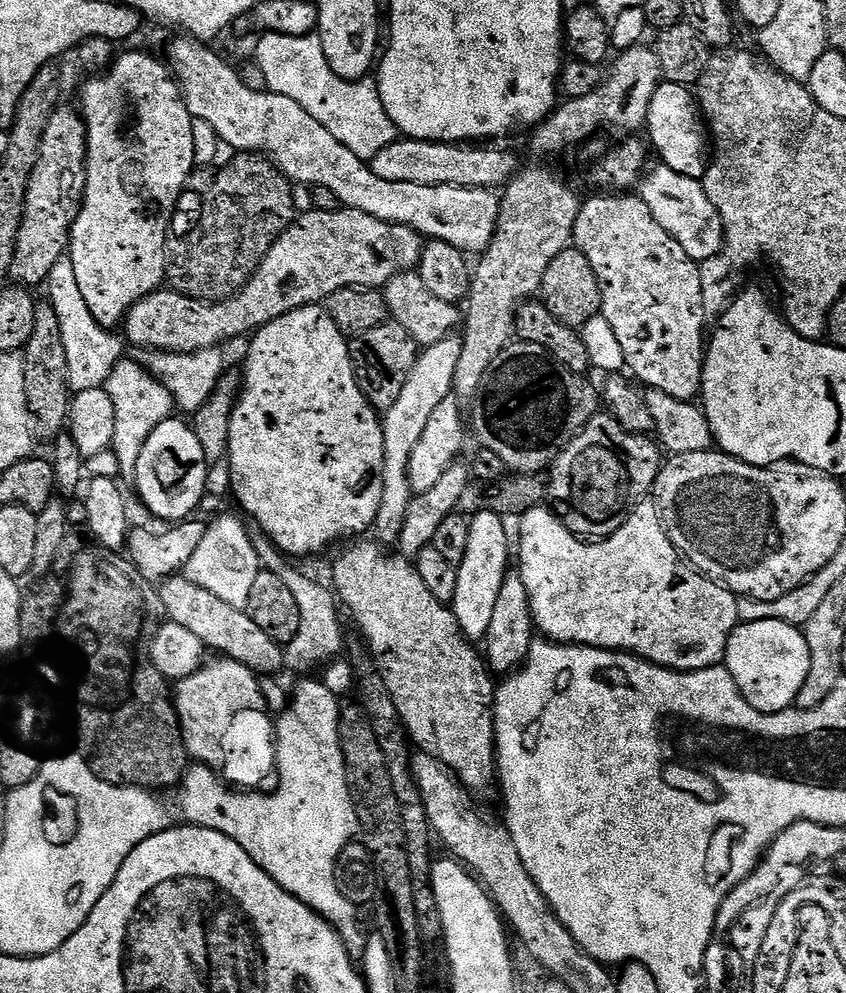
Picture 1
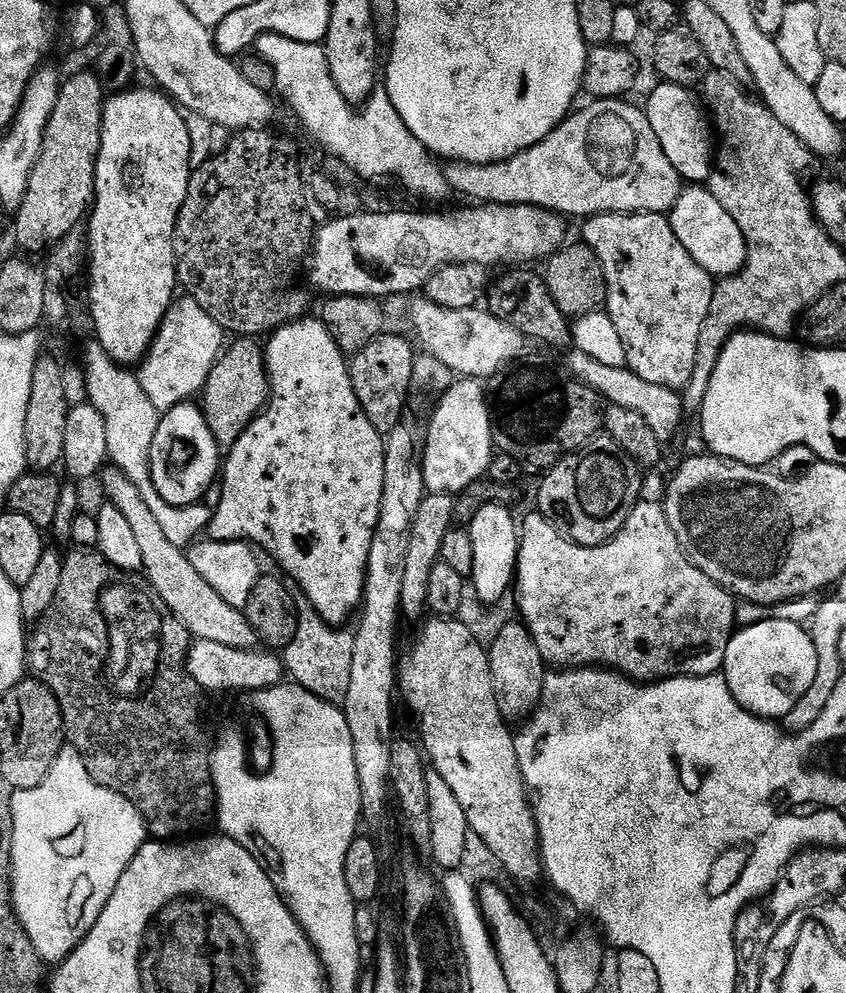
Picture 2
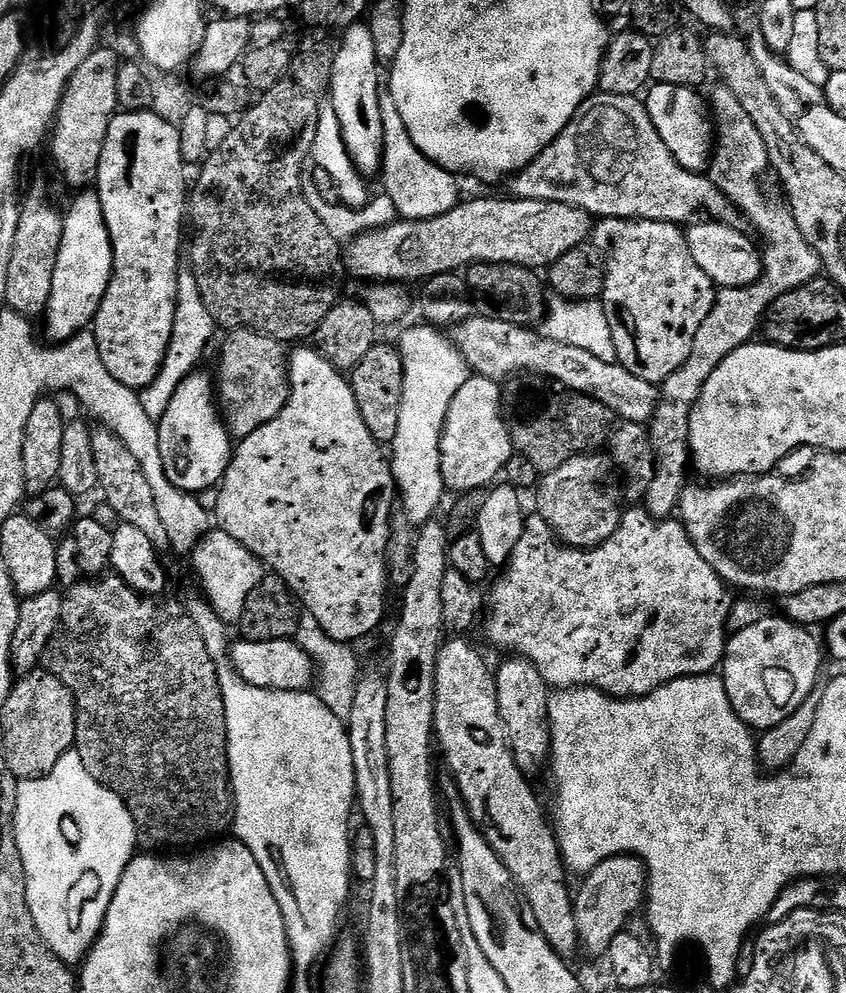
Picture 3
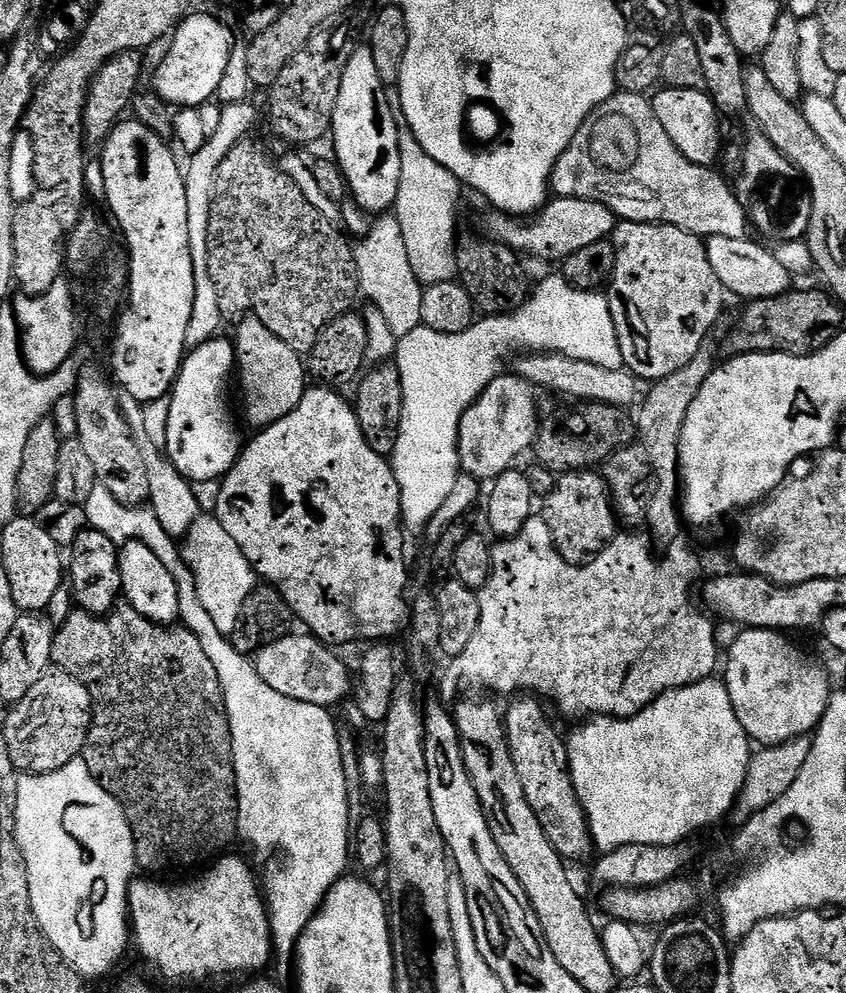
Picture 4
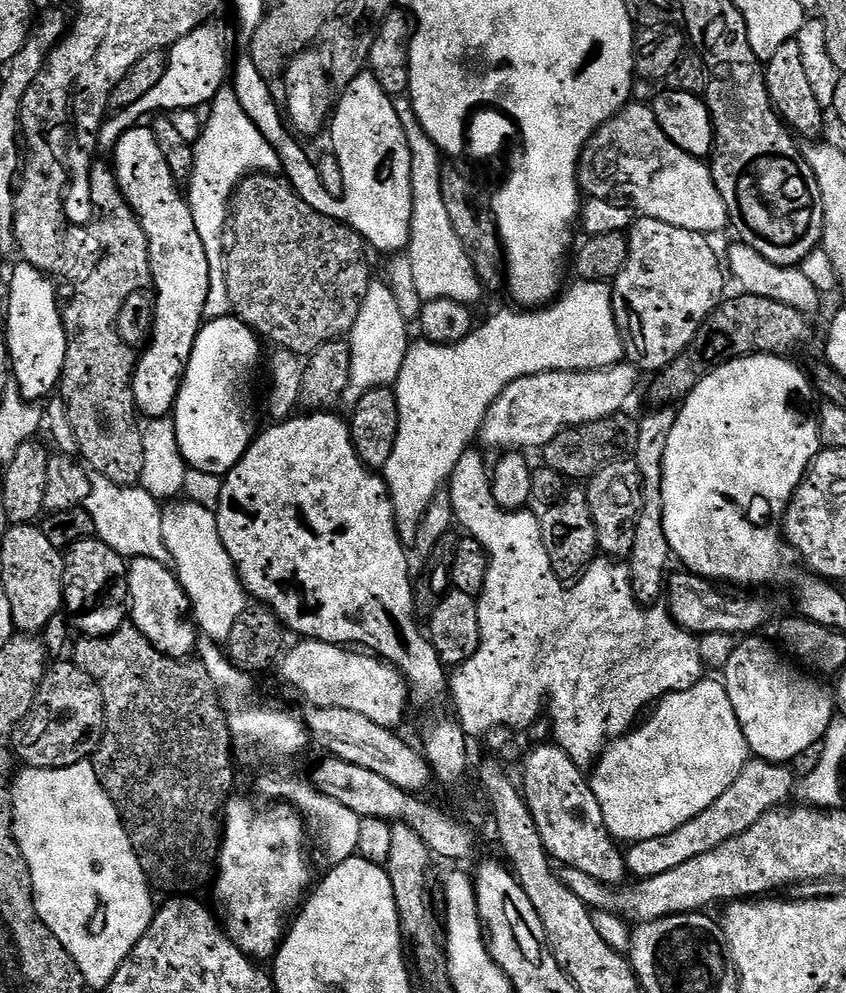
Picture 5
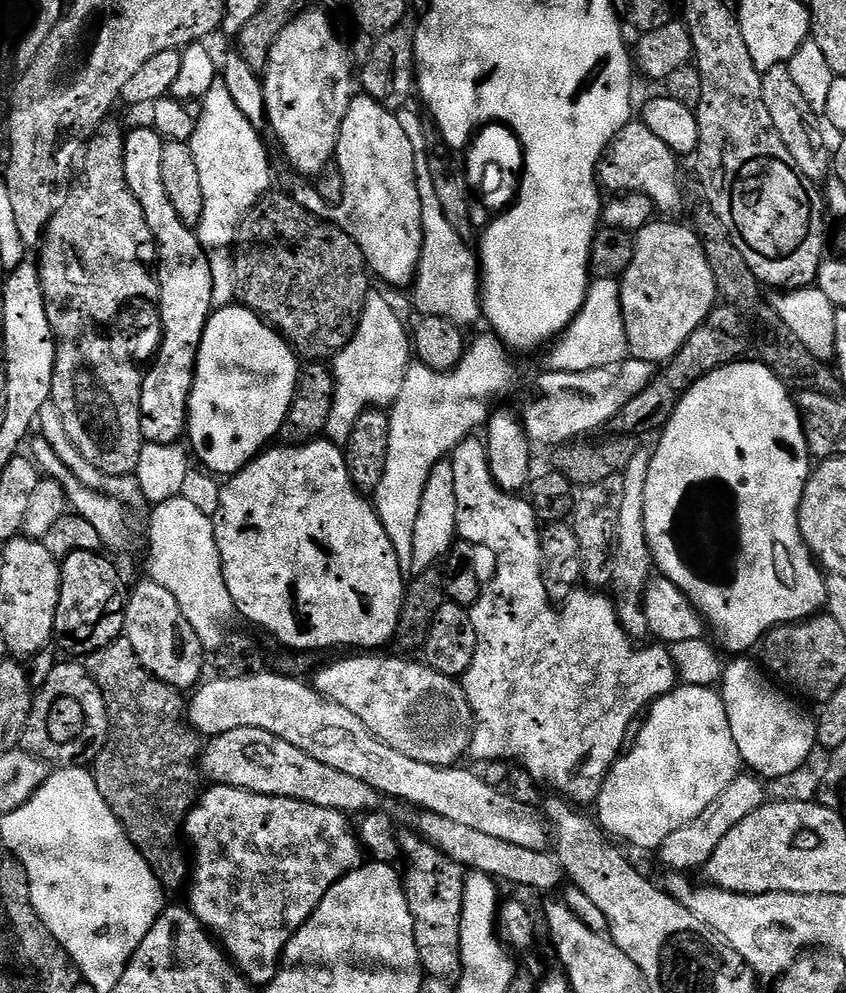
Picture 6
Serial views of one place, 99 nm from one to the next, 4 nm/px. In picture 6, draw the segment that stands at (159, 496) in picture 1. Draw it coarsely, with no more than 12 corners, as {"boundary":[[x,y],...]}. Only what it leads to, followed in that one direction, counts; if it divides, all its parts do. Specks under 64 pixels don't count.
{"boundary":[[216,308],[187,439],[235,476],[271,445],[302,364],[259,312]]}

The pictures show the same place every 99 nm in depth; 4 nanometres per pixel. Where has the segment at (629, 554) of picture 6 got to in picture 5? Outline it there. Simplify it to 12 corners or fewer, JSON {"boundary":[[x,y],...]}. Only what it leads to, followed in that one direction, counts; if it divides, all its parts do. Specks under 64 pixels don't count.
{"boundary":[[677,409],[641,415],[634,459],[650,493],[630,557],[636,601],[661,599],[674,557],[662,466]]}

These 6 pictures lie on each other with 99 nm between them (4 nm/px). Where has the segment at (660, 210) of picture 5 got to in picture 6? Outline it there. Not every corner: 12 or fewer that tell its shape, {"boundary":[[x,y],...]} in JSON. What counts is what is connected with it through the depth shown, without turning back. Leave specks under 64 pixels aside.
{"boundary":[[643,122],[609,144],[598,176],[613,193],[680,204],[677,153]]}

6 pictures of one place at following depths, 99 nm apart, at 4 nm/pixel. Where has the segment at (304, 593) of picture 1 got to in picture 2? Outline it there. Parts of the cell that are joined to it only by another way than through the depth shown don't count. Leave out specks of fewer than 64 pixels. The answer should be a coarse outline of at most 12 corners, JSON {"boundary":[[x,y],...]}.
{"boundary":[[294,594],[299,630],[282,662],[301,688],[340,704],[355,635]]}

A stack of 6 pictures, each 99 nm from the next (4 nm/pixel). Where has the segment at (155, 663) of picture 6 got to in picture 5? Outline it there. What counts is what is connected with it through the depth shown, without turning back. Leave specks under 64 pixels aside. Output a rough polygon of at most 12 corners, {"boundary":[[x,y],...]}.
{"boundary":[[169,565],[128,566],[130,622],[176,660],[196,652],[196,621]]}

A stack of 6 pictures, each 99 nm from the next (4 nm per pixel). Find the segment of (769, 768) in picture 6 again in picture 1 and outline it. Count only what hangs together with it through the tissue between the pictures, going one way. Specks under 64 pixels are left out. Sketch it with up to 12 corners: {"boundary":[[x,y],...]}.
{"boundary":[[749,620],[726,667],[754,710],[786,712],[810,674],[797,625]]}

